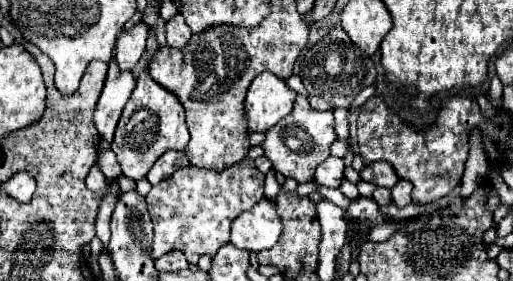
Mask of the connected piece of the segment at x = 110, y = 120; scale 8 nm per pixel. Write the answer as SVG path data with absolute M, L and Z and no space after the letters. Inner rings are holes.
M109 62L109 72L105 80L105 88L101 92L101 98L95 108L95 126L103 140L113 142L115 126L119 122L119 116L123 112L123 106L127 104L131 92L135 88L135 78L131 72L121 72L117 68L117 62Z

